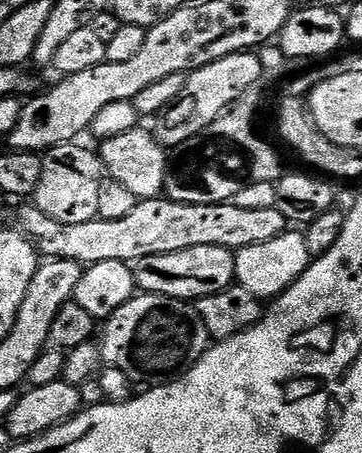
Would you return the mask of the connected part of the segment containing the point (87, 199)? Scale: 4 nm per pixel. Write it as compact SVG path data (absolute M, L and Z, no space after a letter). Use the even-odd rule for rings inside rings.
M80 144L54 146L42 155L40 183L33 195L33 205L45 216L61 220L61 224L85 224L99 217L97 191L105 177L103 159L94 149L86 150Z

